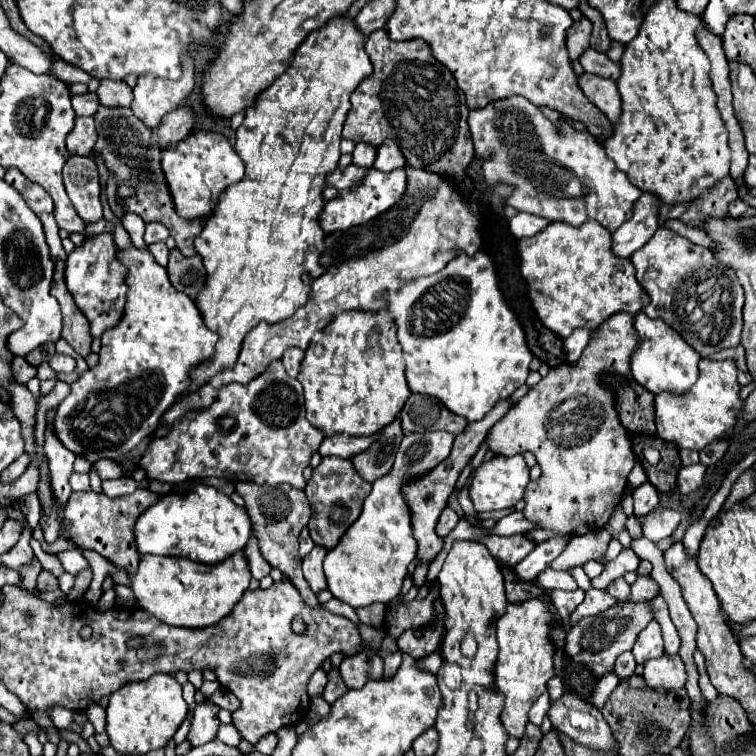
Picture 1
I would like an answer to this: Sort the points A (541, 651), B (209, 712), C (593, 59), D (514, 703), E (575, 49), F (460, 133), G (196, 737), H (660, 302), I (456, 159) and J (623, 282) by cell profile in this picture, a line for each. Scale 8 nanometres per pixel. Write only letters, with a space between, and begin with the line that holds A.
A D
B G
C
E
F I
H
J

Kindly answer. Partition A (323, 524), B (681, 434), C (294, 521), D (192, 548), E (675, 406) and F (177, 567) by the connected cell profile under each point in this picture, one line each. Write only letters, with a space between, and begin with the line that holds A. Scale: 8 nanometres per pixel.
A
B E
C
D
F

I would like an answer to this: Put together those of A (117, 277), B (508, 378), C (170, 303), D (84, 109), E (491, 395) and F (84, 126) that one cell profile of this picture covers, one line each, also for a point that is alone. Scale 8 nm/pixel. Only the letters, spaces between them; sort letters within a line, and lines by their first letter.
A
B E
C
D
F

